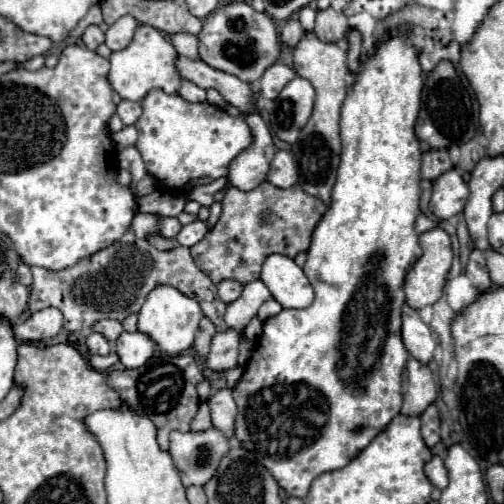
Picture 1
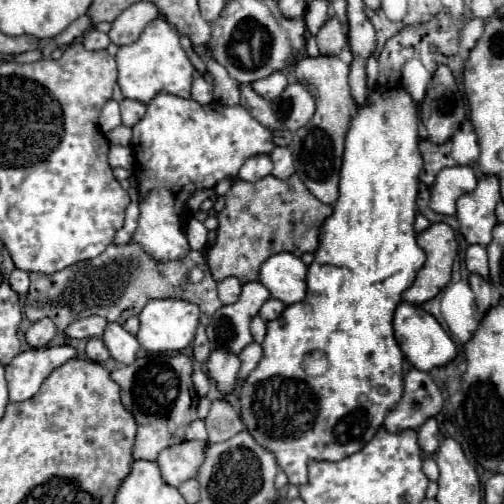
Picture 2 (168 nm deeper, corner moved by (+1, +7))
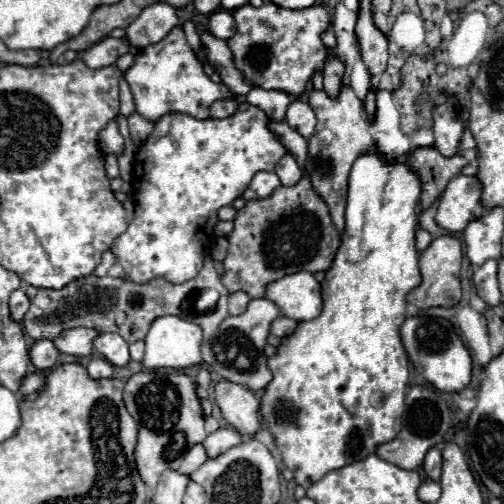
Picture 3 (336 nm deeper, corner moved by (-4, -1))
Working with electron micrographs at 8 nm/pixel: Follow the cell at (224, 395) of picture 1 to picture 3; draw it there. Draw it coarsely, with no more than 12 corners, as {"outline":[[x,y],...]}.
{"outline":[[218,428],[202,442],[208,458],[240,444],[244,436],[234,428]]}

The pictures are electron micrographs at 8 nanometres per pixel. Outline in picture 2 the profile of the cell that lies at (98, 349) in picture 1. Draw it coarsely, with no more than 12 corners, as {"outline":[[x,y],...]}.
{"outline":[[101,338],[87,342],[87,356],[93,362],[105,362],[109,350]]}

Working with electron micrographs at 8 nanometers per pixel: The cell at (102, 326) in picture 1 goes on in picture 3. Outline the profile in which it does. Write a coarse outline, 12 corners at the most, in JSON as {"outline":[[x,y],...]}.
{"outline":[[72,328],[54,338],[64,354],[90,356],[94,328]]}

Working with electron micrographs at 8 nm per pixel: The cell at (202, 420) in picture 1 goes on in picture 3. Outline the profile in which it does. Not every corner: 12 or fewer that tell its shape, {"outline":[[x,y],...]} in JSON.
{"outline":[[202,444],[186,452],[182,474],[192,474],[206,462],[208,454]]}

